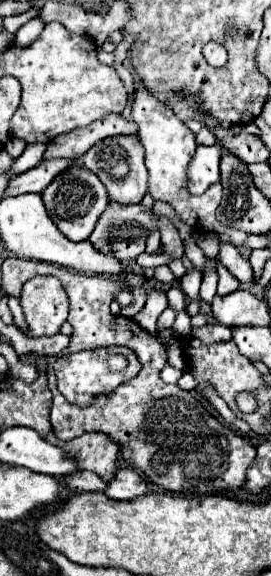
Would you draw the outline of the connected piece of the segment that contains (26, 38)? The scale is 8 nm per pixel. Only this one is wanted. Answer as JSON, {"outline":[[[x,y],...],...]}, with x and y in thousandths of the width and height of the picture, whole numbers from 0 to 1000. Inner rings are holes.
{"outline":[[[133,30],[133,33],[118,33],[118,36],[103,36],[103,40],[89,40],[66,54],[59,54],[59,78],[66,82],[103,82],[103,78],[118,78],[133,68],[140,68],[140,61],[155,57],[155,50],[162,50],[162,40]]]}

